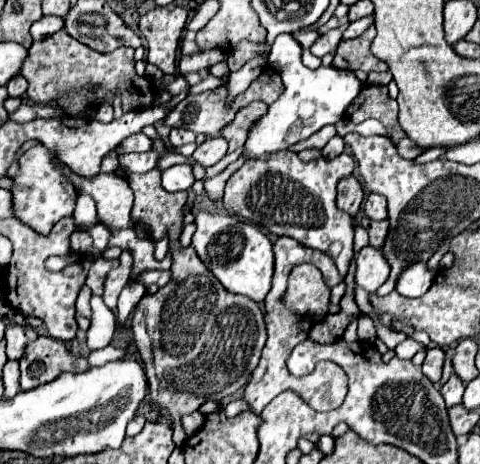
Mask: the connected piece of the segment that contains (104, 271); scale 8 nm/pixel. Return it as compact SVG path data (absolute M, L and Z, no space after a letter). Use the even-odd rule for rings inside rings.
M103 256L92 264L86 285L91 289L93 295L102 296L104 292L104 280L110 270L119 266L119 259L105 260Z

